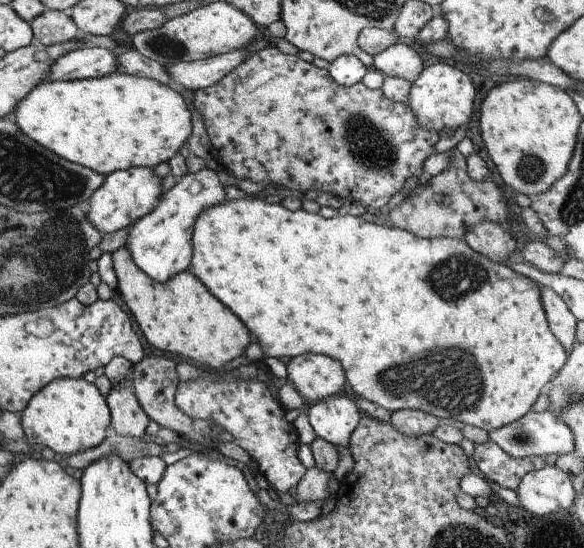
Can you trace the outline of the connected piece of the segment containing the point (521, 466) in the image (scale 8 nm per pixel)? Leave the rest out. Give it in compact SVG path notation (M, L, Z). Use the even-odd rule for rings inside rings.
M490 439L485 443L475 444L474 449L471 457L474 468L500 487L515 492L526 473L547 466L545 457L514 458Z

